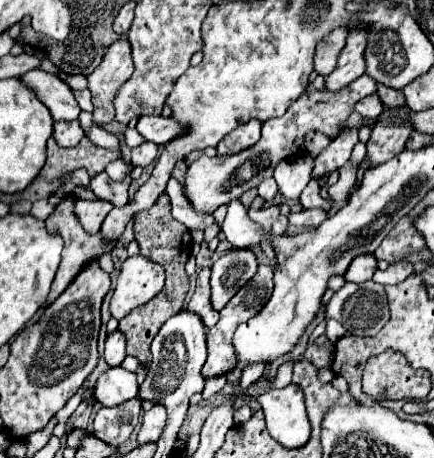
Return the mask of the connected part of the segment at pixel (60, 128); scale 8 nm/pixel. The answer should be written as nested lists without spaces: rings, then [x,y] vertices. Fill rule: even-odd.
[[[78,120],[54,124],[54,138],[56,138],[58,146],[78,146],[82,136],[84,136],[84,130]]]

